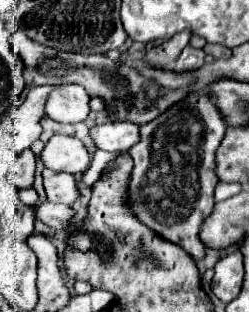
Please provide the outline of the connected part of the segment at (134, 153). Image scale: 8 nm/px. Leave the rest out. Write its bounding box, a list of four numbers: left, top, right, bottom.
[128,93,226,261]

